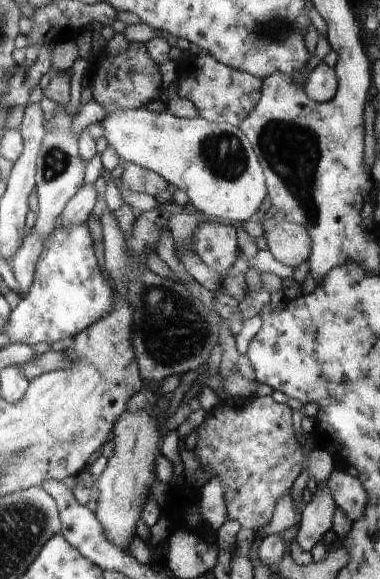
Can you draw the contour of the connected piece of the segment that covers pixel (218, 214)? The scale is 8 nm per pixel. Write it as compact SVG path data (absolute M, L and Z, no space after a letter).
M143 107L108 113L101 125L107 146L115 149L122 163L130 162L157 173L167 184L175 185L185 192L195 210L206 217L237 225L238 222L247 222L265 201L265 169L262 168L249 137L238 126L210 121L200 116L197 119L179 119L168 111L156 113Z

